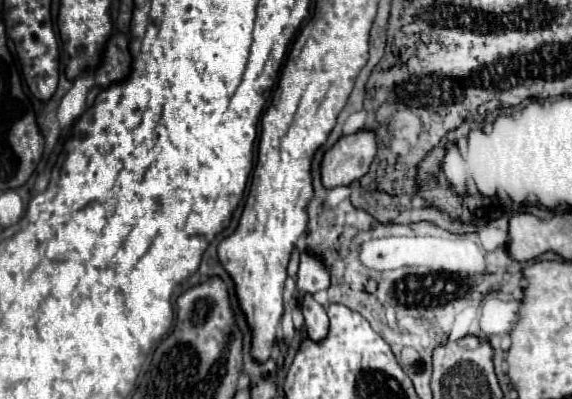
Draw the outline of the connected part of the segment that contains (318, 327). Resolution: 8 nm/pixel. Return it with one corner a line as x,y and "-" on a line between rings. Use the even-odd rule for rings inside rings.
306,296
302,302
302,314
306,322
306,332
314,342
320,342
328,336
328,314
322,304
318,304
312,296

